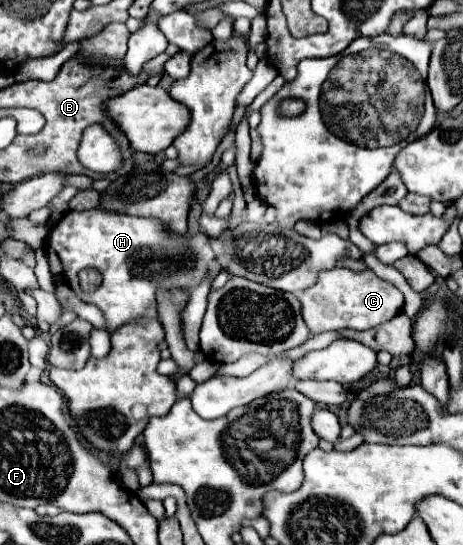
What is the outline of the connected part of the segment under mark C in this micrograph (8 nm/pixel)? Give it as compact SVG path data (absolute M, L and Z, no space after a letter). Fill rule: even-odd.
M327 269L321 271L317 283L297 293L301 301L301 315L311 333L323 333L331 329L373 329L403 311L403 293L389 281L379 279L371 269L355 273L351 269ZM327 323L327 325L319 325Z

